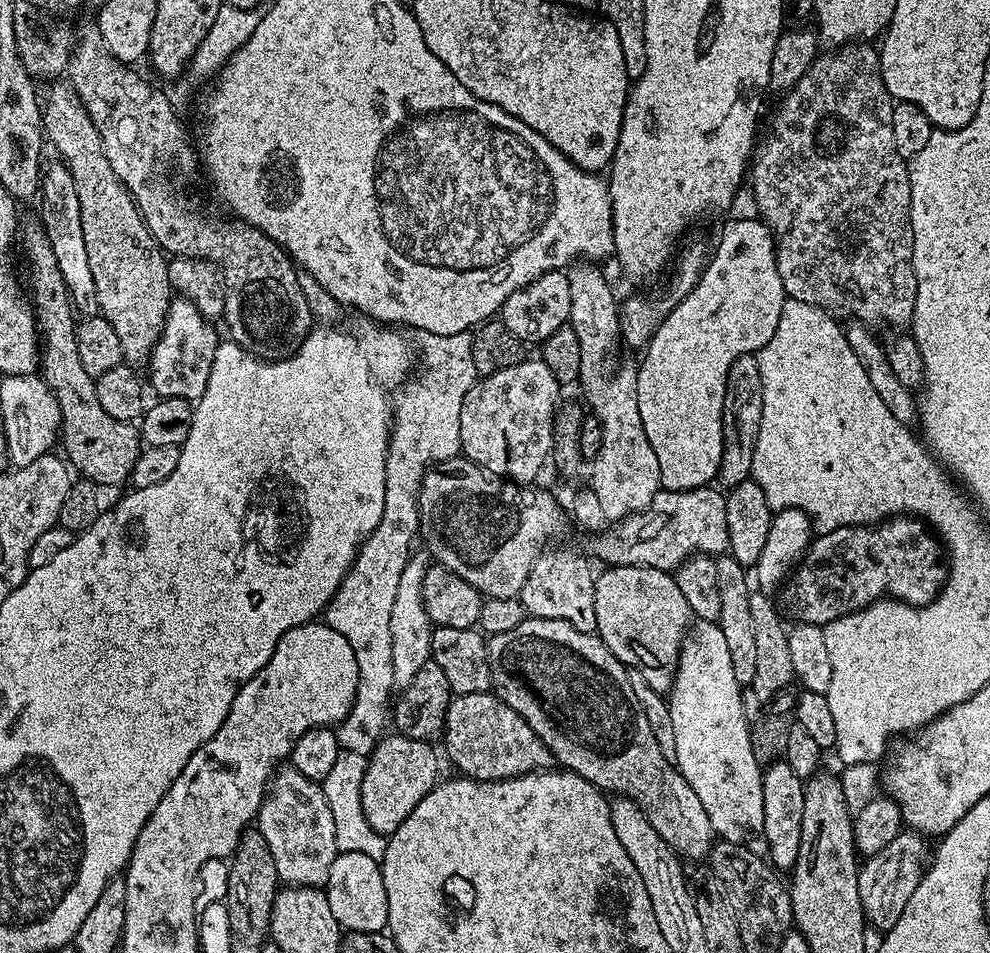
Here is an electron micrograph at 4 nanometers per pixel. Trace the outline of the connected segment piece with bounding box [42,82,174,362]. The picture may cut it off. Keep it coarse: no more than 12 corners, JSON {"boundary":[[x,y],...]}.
{"boundary":[[78,94],[42,108],[82,206],[99,315],[147,361],[169,257]]}

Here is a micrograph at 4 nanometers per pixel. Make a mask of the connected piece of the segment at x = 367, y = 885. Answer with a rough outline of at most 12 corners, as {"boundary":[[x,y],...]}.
{"boundary":[[340,852],[326,885],[344,932],[384,932],[380,861]]}

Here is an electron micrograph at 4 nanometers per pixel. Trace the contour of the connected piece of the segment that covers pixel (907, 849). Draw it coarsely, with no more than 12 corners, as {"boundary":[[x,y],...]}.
{"boundary":[[903,830],[859,865],[865,921],[892,928],[925,863],[925,837]]}

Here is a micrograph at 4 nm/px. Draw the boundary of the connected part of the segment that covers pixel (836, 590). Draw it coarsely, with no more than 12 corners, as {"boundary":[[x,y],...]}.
{"boundary":[[894,516],[817,535],[787,581],[799,623],[945,579],[941,541]]}

